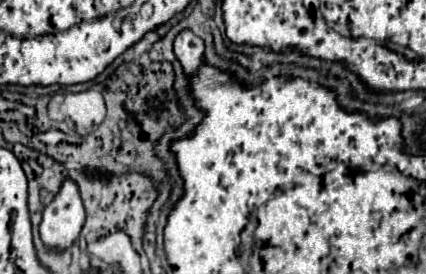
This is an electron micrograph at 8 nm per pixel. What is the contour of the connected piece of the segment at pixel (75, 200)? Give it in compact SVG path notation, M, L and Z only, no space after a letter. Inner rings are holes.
M66 180L56 198L44 208L40 238L50 250L70 248L84 226L84 204L72 180Z

